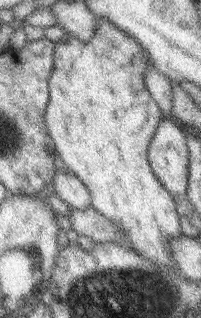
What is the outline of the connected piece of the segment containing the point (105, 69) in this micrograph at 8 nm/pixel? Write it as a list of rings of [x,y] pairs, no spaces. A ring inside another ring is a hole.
[[[100,18],[89,41],[79,41],[69,34],[66,40],[54,44],[47,84],[49,97],[43,119],[54,152],[63,162],[63,170],[79,178],[87,188],[88,206],[112,221],[125,246],[137,255],[154,267],[174,270],[168,241],[182,236],[174,197],[157,181],[146,158],[149,141],[159,120],[163,119],[144,86],[142,73],[147,64],[146,55],[138,43],[107,19]]]

